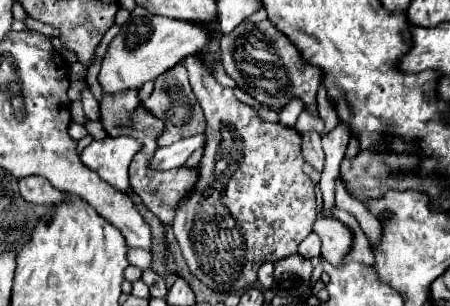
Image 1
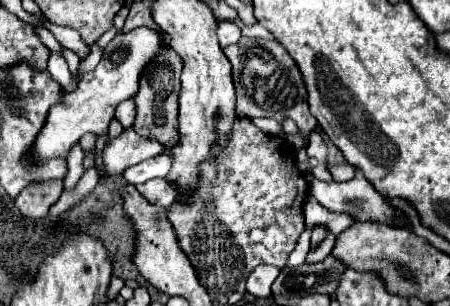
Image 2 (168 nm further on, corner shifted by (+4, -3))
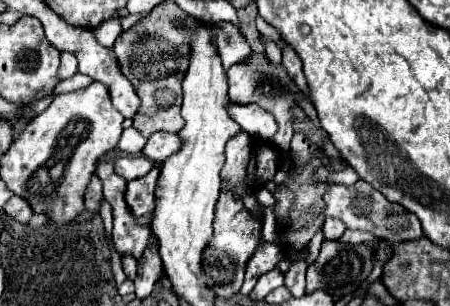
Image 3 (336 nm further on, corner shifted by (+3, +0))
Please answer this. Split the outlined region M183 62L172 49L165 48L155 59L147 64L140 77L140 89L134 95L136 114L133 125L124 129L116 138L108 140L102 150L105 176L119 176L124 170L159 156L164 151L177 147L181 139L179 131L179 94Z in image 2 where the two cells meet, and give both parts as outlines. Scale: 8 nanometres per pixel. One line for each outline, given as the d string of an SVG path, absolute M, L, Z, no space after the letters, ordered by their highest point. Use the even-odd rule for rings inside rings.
M163 49L142 71L140 89L134 95L136 114L132 129L144 138L157 140L164 146L165 151L177 147L181 139L178 113L182 69L183 62L180 56L172 49Z
M132 127L126 128L120 136L108 140L104 146L102 172L104 172L104 177L119 176L130 166L159 156L164 151L164 146L157 140L138 135Z

